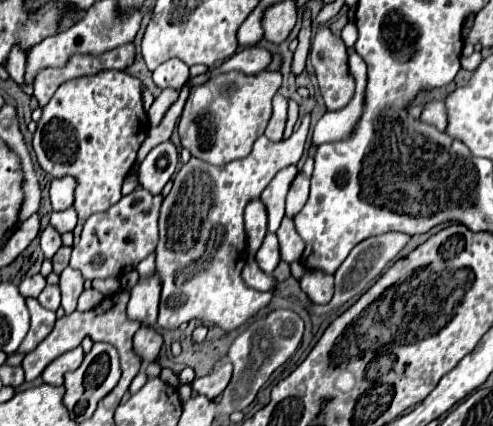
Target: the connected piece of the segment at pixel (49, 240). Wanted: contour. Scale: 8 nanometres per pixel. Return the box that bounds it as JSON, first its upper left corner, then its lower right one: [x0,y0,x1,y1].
[40,225,62,259]

